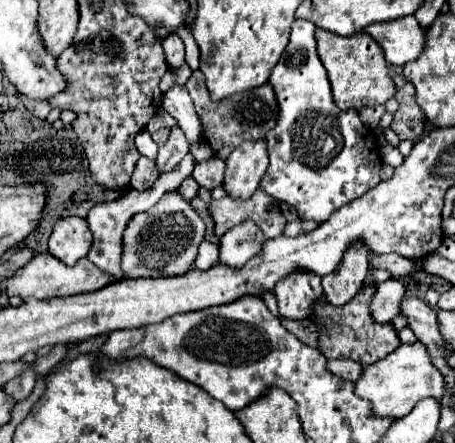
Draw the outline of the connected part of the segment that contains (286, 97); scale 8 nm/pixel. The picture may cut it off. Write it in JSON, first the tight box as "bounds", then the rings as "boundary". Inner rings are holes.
{"bounds":[260,20,380,222],"boundary":[[[294,20],[290,42],[280,56],[278,64],[272,68],[270,84],[276,92],[278,100],[278,122],[276,126],[266,134],[268,142],[268,154],[270,154],[270,166],[260,182],[260,188],[268,192],[272,198],[280,202],[288,202],[294,206],[302,220],[316,220],[326,222],[332,212],[336,212],[340,206],[356,200],[358,196],[366,194],[380,182],[380,146],[374,130],[368,130],[362,122],[356,110],[340,110],[332,98],[330,82],[326,76],[326,70],[316,54],[316,40],[314,40],[316,26],[308,20]]]}

